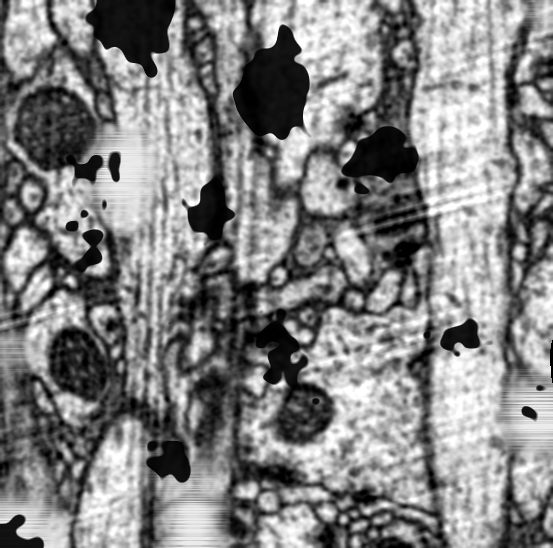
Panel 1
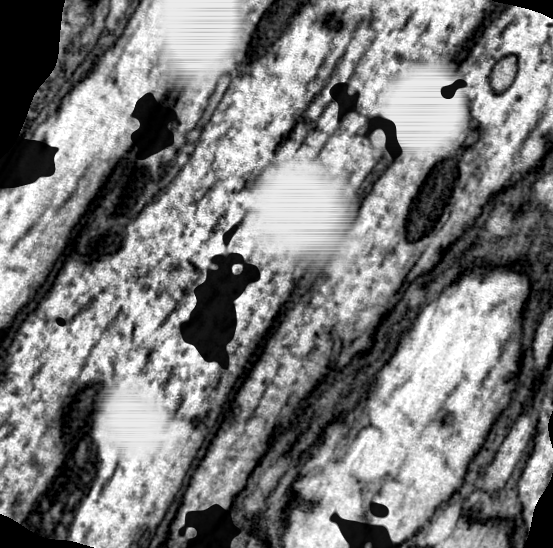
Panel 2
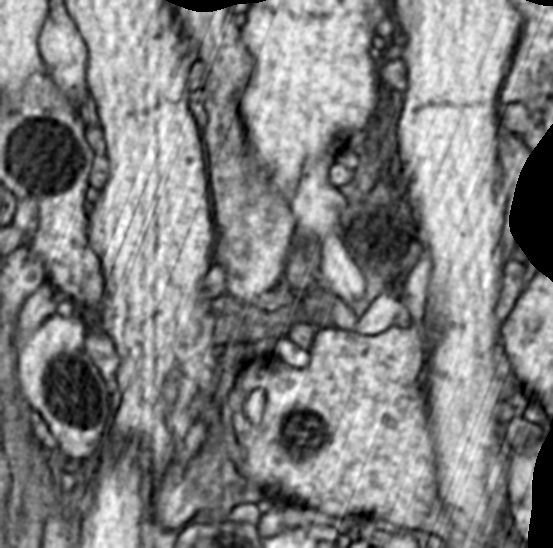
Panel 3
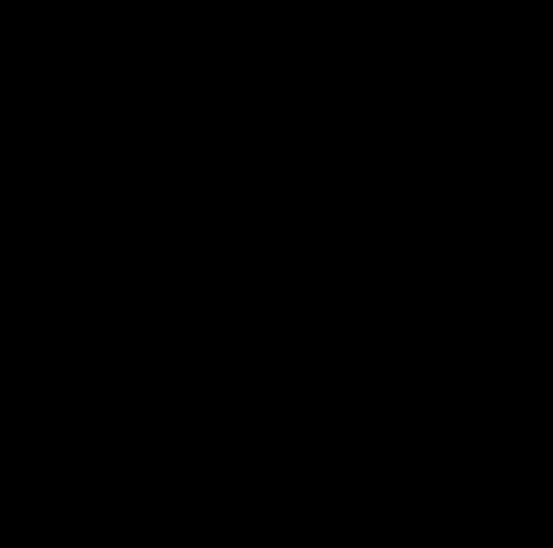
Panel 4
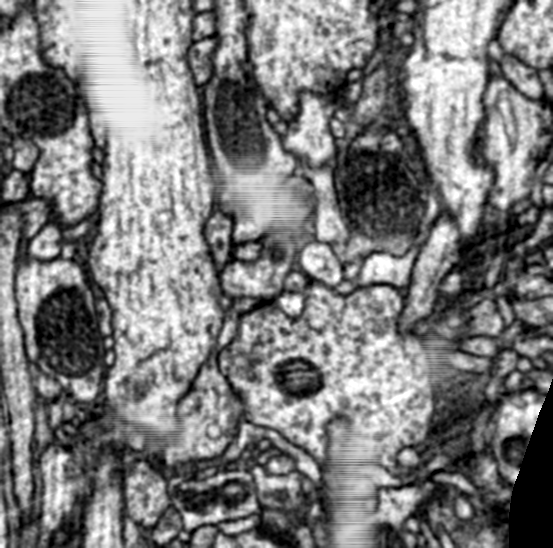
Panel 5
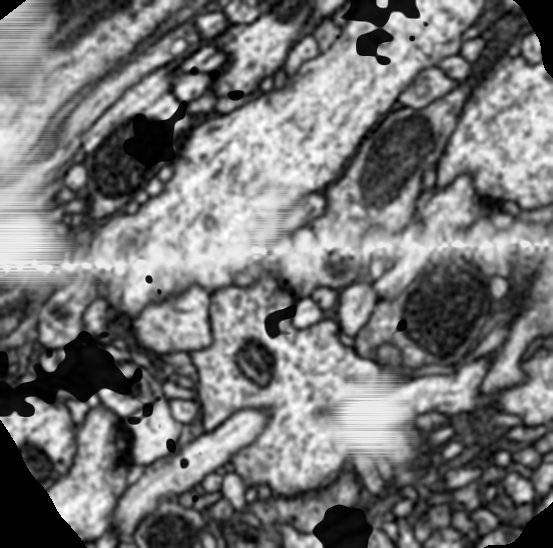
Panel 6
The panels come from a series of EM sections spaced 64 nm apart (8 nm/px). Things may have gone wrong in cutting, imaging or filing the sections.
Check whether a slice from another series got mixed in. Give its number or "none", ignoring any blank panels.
2

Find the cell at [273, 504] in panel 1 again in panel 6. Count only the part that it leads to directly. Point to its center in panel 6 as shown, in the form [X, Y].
[184, 412]

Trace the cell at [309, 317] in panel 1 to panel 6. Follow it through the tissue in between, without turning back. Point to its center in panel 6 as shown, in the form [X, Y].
[325, 298]

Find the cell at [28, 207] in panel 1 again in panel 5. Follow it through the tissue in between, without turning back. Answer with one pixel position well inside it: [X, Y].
[26, 155]

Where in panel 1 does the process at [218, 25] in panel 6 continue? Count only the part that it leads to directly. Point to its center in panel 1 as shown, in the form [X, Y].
[13, 213]

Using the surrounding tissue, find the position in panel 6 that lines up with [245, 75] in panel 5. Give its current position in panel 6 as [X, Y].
[438, 129]

